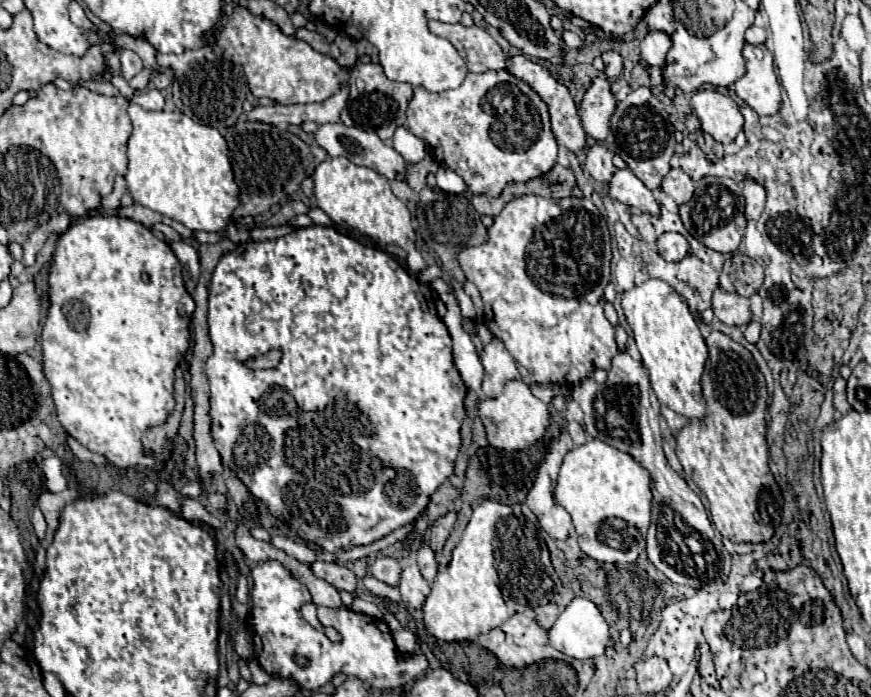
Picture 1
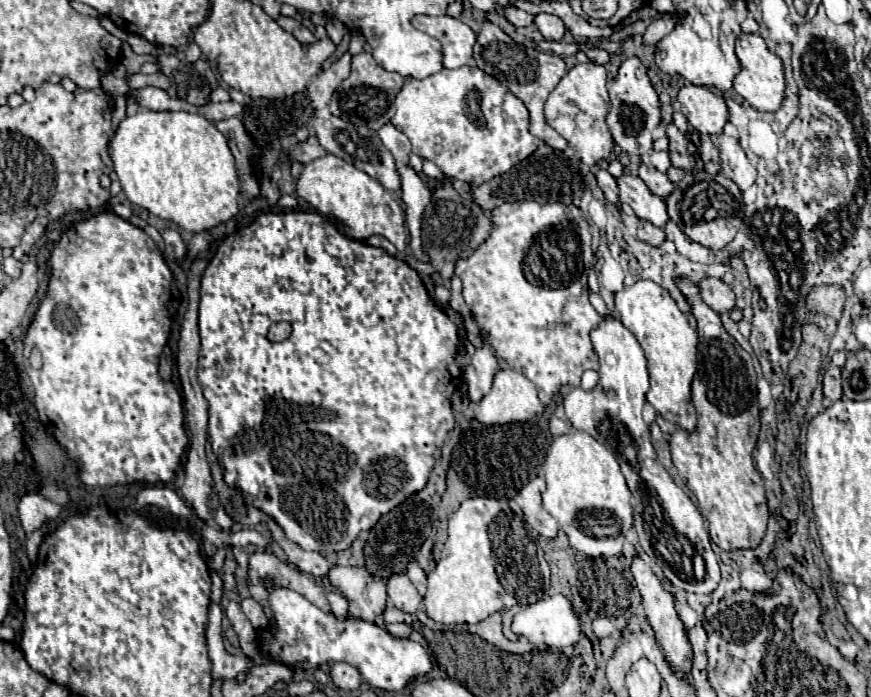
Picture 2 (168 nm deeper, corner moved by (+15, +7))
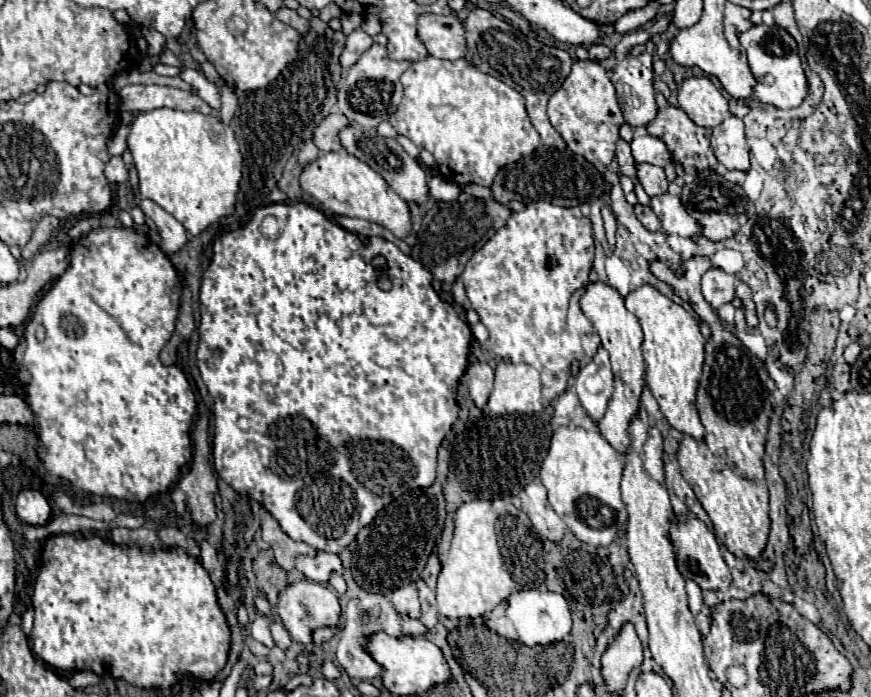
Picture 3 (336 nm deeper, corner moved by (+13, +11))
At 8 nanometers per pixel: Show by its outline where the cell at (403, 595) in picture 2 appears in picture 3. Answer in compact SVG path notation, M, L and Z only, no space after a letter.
M408 585L402 589L396 589L392 593L392 603L400 615L408 615L412 619L420 619L420 601L418 601L418 589L416 585Z

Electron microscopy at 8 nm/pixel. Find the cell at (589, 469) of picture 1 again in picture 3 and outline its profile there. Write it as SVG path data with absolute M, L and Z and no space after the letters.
M576 425L558 427L554 431L548 455L540 467L540 481L548 491L552 509L580 541L594 547L606 547L612 543L618 525L628 519L626 505L620 497L622 469L624 455L618 453L598 431L586 431Z

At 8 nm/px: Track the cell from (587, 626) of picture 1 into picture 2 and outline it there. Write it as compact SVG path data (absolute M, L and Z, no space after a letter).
M554 595L542 601L536 601L524 607L512 621L512 631L516 635L526 637L534 645L548 645L550 649L562 649L568 645L576 645L580 641L582 631L582 617L574 611L572 603L564 595Z

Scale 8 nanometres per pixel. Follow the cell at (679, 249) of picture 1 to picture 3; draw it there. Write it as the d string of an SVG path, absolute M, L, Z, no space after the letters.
M636 203L636 205L634 205L634 213L636 213L636 217L640 219L640 223L642 223L646 229L650 229L650 231L662 231L660 221L658 221L656 213L654 213L650 207L644 207L644 205Z

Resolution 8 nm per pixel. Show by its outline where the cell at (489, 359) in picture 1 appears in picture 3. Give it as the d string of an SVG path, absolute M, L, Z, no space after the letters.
M476 361L474 365L468 367L468 375L470 375L470 383L468 383L470 397L472 397L474 405L478 409L482 409L494 387L494 369L486 363Z

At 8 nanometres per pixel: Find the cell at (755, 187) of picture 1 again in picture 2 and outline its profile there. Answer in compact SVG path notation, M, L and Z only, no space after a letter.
M720 135L718 147L720 147L720 159L722 159L724 175L728 179L732 179L740 191L746 191L748 187L752 187L756 181L756 169L750 165L740 143L734 137Z

